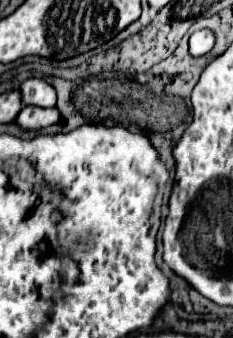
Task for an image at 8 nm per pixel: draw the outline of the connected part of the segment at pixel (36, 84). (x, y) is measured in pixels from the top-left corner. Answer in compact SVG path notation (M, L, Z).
M27 79L21 85L21 97L23 97L23 105L43 105L43 109L47 107L55 107L55 89L51 85L47 85L43 79Z

